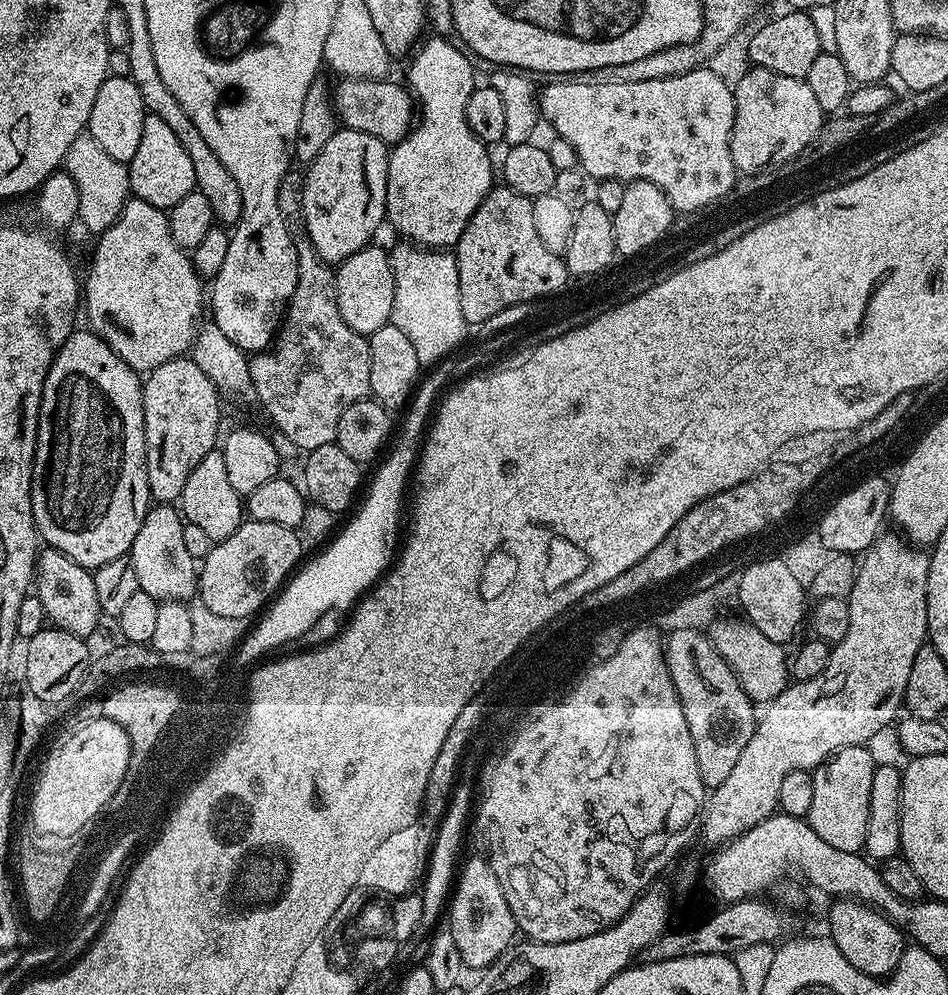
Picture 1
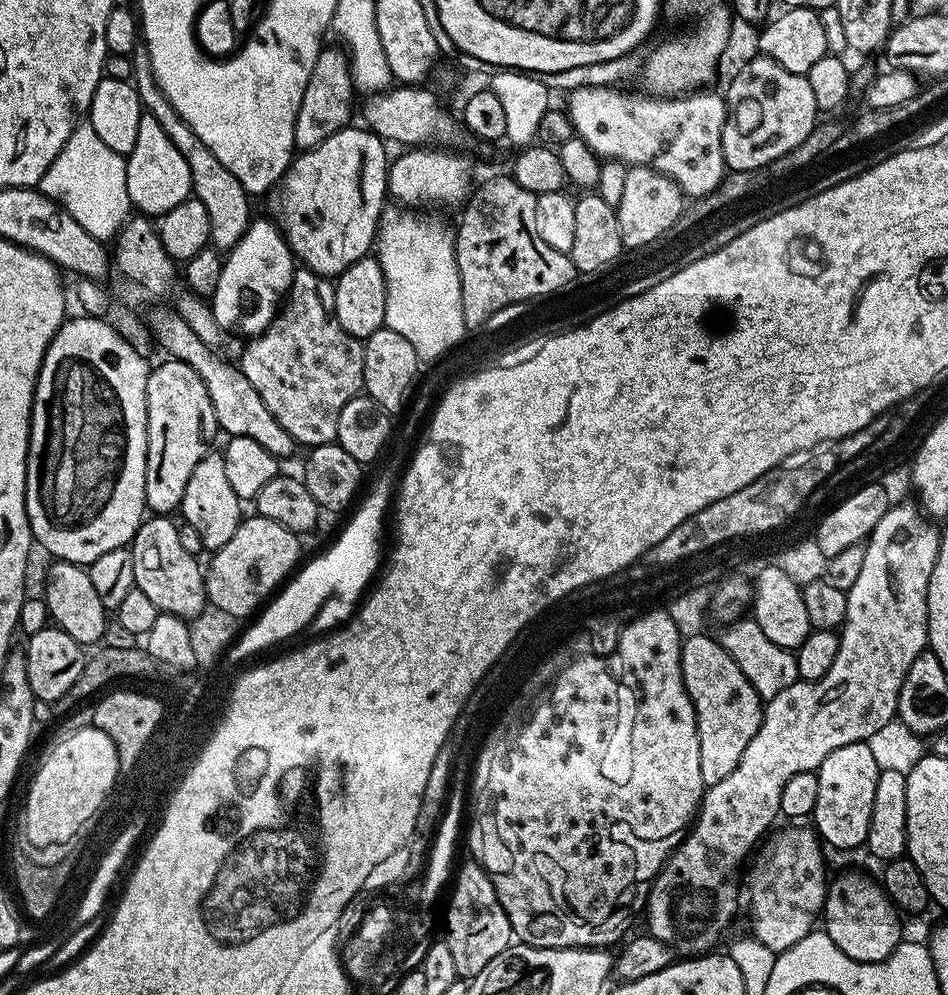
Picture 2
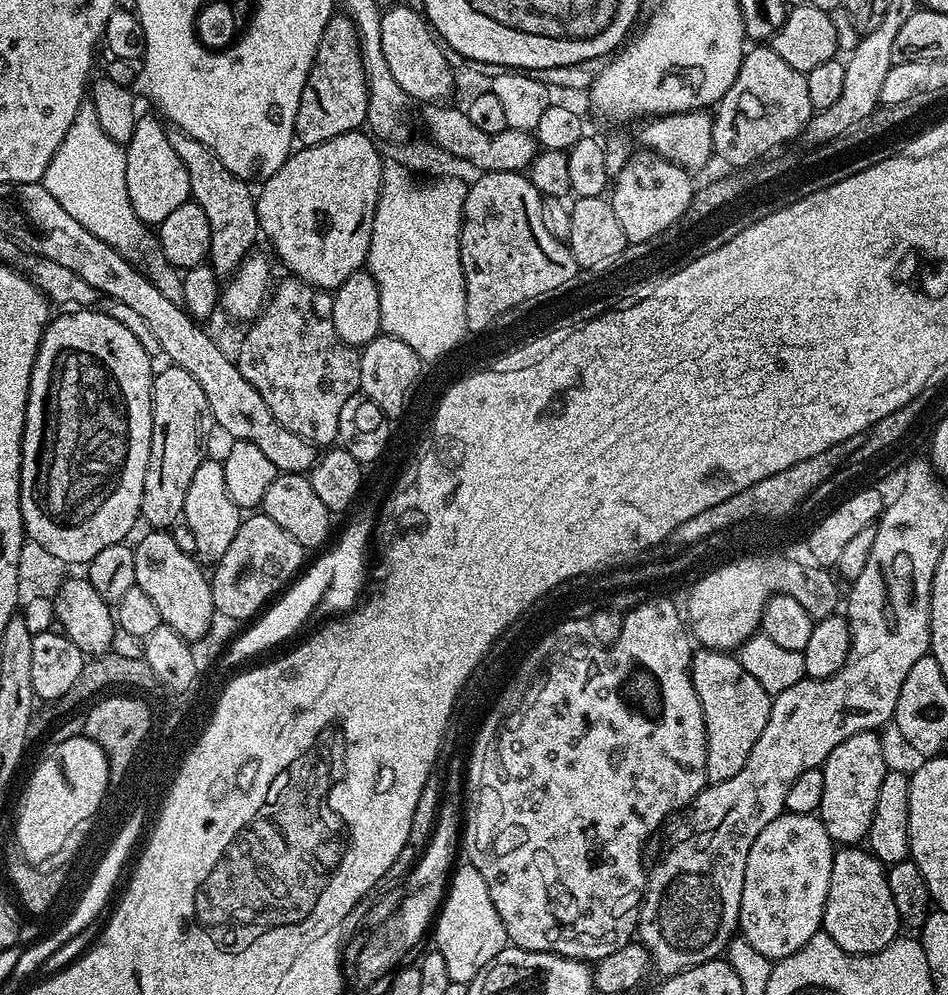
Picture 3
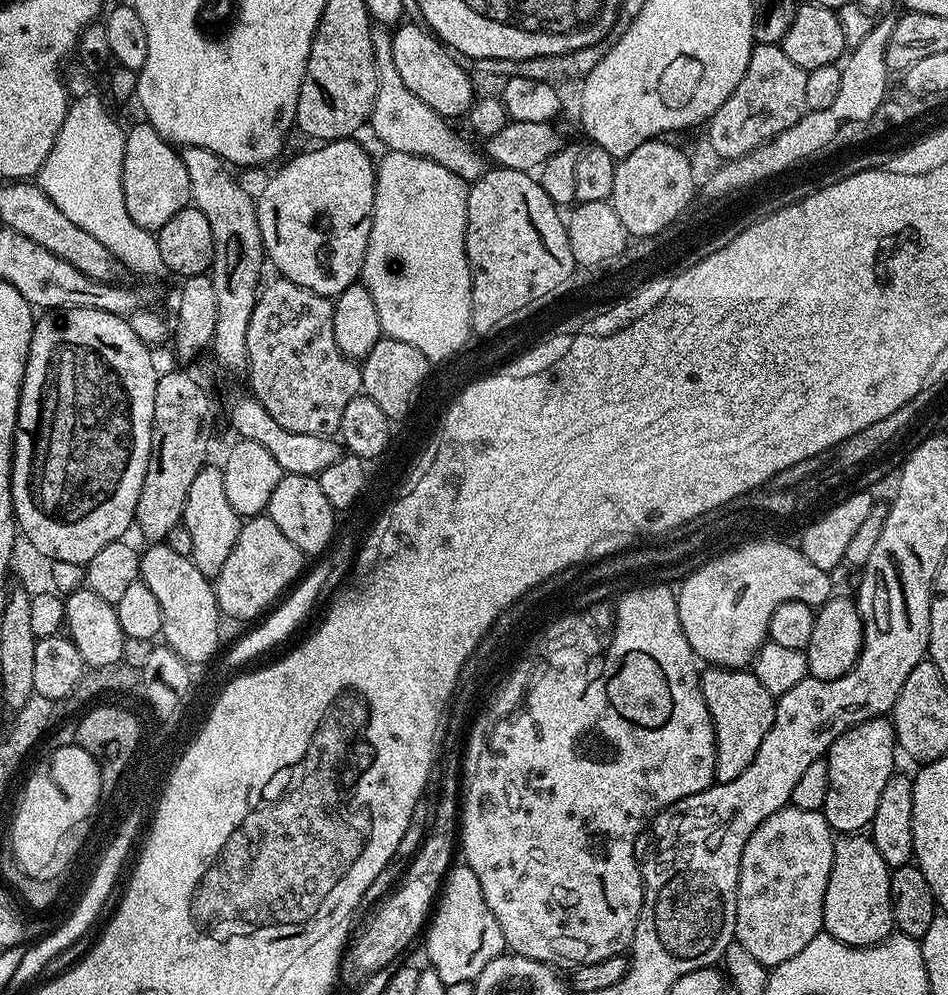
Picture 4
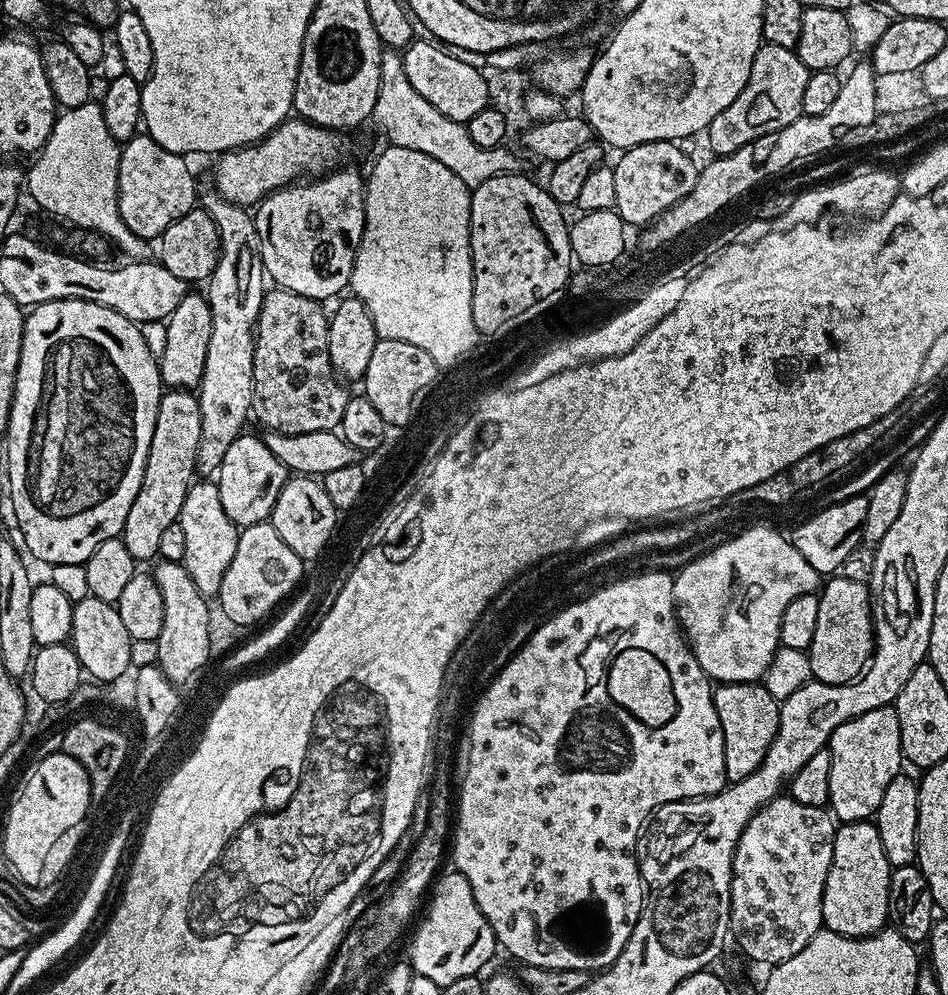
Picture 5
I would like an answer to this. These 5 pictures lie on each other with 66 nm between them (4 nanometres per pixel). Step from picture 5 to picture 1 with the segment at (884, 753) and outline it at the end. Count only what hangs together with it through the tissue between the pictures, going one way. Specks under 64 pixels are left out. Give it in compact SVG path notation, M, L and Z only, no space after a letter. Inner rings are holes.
M862 744L839 748L812 772L814 799L806 817L808 825L829 846L860 852L866 842L866 821L870 818L870 786L876 762Z

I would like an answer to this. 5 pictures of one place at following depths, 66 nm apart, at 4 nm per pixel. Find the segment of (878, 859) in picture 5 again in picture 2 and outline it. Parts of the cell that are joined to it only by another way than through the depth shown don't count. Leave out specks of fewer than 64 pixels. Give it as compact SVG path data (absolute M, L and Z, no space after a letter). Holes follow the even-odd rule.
M844 872L829 883L824 896L822 928L834 938L834 946L858 962L882 962L902 943L901 913L875 879L860 872Z

